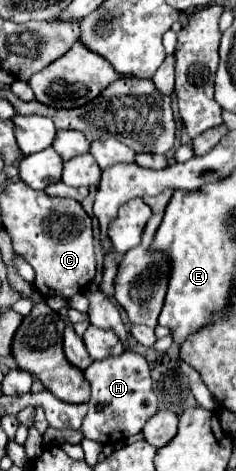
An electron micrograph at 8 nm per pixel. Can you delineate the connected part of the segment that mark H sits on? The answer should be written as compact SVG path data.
M123 351L121 355L91 363L83 375L91 385L91 397L87 401L89 411L81 425L83 437L101 445L115 445L129 435L141 433L147 419L155 415L157 395L153 393L153 379L143 355L135 351Z

